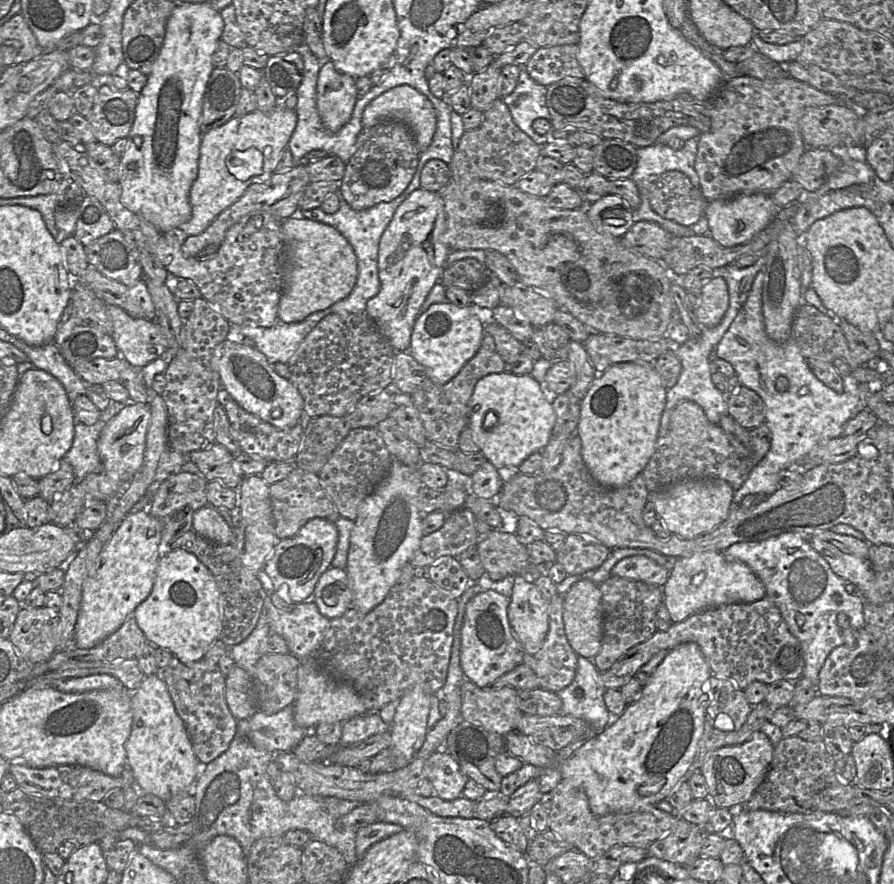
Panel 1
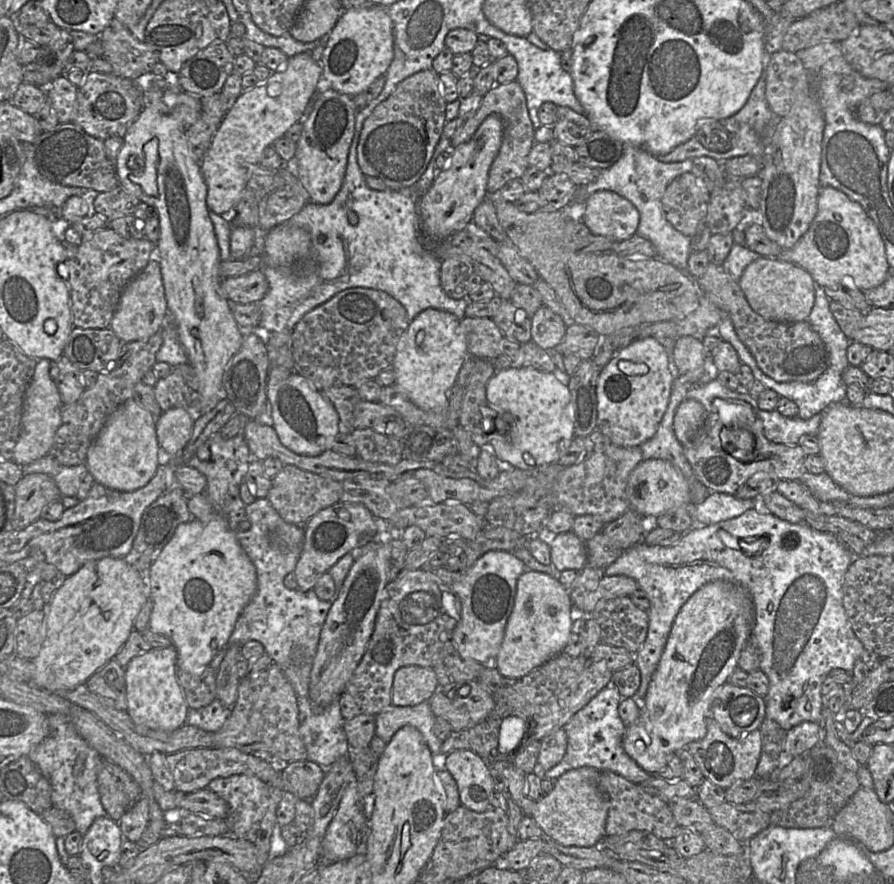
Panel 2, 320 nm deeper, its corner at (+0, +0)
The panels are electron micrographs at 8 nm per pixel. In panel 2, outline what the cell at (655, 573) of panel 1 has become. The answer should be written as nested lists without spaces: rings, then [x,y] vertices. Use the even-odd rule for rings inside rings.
[[[625,575],[604,576],[597,588],[584,599],[582,616],[589,617],[600,602],[605,602],[620,596],[630,596],[637,591],[637,582]]]

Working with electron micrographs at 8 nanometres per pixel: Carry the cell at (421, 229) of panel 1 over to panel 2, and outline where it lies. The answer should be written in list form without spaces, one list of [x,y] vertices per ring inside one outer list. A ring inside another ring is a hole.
[[[490,114],[478,127],[474,135],[467,142],[453,148],[453,155],[449,164],[438,171],[427,192],[419,200],[420,231],[432,239],[445,239],[451,234],[462,230],[473,220],[475,209],[487,198],[488,176],[492,162],[498,154],[503,137],[503,121],[498,114]]]

